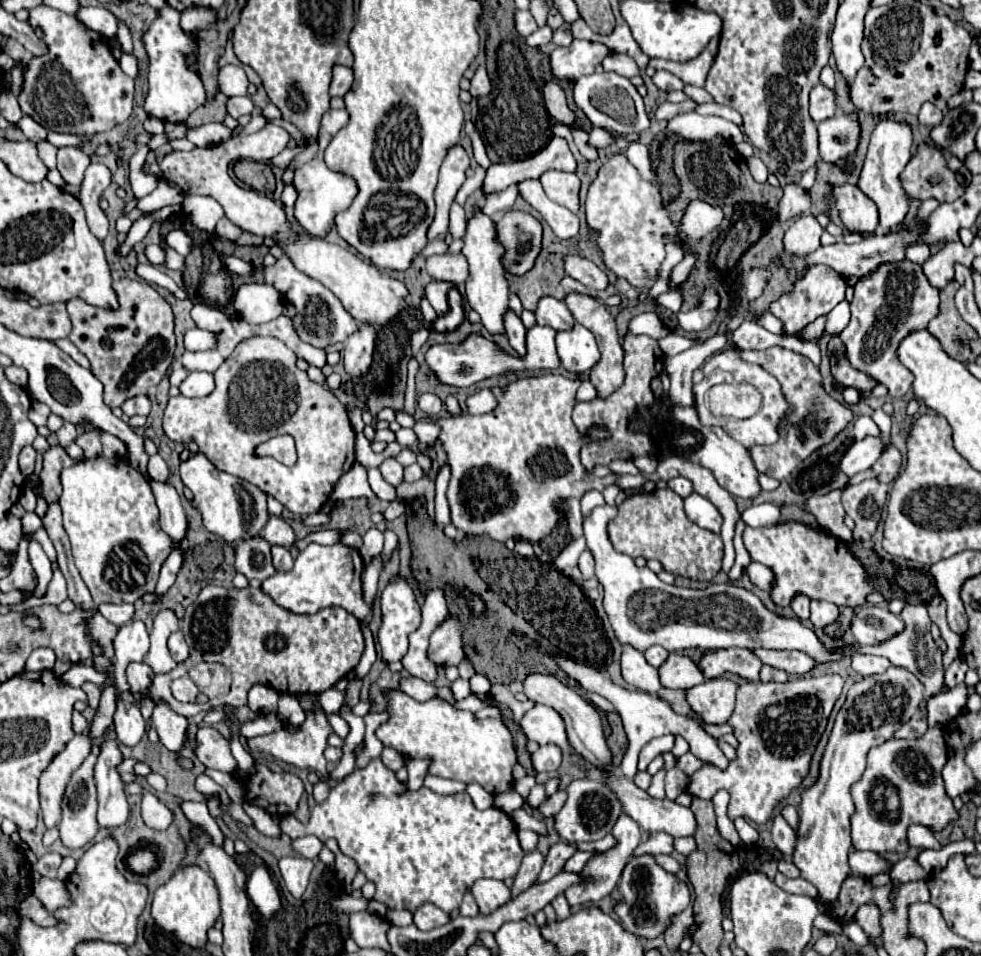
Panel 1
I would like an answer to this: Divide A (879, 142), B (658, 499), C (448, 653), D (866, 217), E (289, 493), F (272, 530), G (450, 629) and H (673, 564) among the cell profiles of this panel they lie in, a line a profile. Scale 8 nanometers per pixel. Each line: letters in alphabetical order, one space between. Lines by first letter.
A
B H
C G
D
E
F

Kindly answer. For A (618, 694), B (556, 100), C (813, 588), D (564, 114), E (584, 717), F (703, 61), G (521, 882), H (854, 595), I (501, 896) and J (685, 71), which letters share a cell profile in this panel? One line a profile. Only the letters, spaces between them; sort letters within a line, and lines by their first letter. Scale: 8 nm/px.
A
B D
C H
E
F J
G
I

